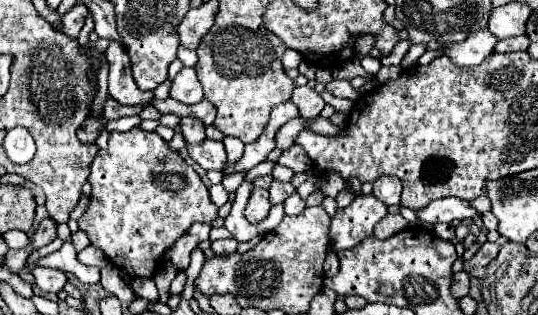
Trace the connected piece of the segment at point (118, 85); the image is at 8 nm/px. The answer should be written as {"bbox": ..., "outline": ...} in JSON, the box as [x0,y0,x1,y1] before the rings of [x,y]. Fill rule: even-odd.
{"bbox":[106,40,152,104],"outline":[[[110,40],[110,46],[106,50],[106,60],[110,66],[108,76],[108,92],[110,96],[120,104],[148,104],[152,100],[152,92],[142,92],[134,84],[134,78],[130,76],[130,60],[126,56],[126,50],[120,42]]]}

